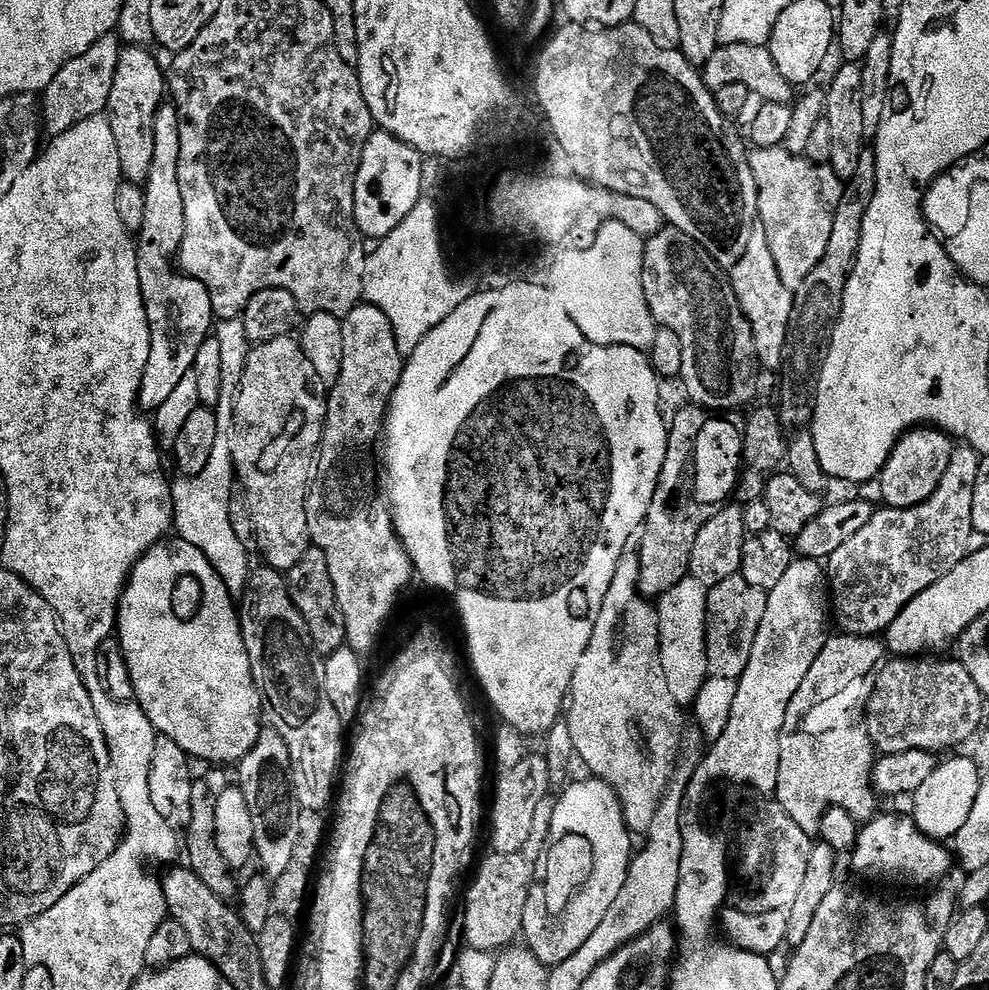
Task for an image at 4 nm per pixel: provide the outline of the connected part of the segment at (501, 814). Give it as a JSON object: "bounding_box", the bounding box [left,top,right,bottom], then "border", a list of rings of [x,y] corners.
{"bounding_box":[492,754,550,853],"border":[[[526,754],[523,756],[518,766],[509,772],[503,773],[501,779],[496,784],[496,797],[492,800],[492,848],[498,852],[518,852],[523,853],[524,843],[532,836],[532,827],[536,824],[536,811],[540,808],[540,803],[544,800],[544,795],[550,792],[548,783],[547,762],[543,755]]]}

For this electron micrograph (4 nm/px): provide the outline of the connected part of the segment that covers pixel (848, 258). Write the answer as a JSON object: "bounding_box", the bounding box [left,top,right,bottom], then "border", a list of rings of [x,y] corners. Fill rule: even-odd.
{"bounding_box":[778,150,876,430],"border":[[[866,150],[858,158],[858,166],[854,166],[854,174],[846,181],[842,202],[838,202],[838,214],[834,214],[834,227],[830,233],[830,246],[826,246],[826,254],[822,254],[822,262],[810,270],[806,282],[794,292],[794,315],[788,323],[788,347],[784,354],[784,362],[778,369],[780,375],[780,404],[778,411],[780,423],[785,429],[800,430],[812,419],[812,409],[816,402],[816,382],[822,363],[822,348],[832,338],[836,329],[836,321],[840,319],[840,307],[844,291],[848,285],[848,275],[858,254],[862,222],[866,210],[870,206],[870,198],[874,198],[876,189],[876,154]]]}

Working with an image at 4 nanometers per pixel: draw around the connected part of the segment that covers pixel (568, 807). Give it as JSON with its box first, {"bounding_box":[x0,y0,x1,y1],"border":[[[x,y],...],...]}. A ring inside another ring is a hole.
{"bounding_box":[522,779,634,966],"border":[[[587,779],[577,784],[569,783],[559,793],[560,801],[553,806],[552,821],[548,824],[544,861],[537,863],[532,873],[532,889],[524,911],[522,940],[545,966],[566,962],[566,958],[570,958],[570,954],[579,950],[589,940],[590,934],[598,930],[602,918],[606,918],[606,910],[614,906],[614,898],[618,898],[618,894],[622,894],[622,886],[626,886],[628,866],[634,855],[633,837],[628,831],[615,790],[604,780]]]}

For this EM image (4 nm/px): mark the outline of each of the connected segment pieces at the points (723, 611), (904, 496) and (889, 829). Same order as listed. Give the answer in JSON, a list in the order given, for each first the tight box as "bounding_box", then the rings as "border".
[{"bounding_box":[706,574,767,681],"border":[[[739,574],[708,589],[706,658],[709,677],[739,681],[750,662],[750,650],[754,650],[754,638],[758,638],[758,626],[762,626],[762,614],[766,614],[767,601],[767,592],[750,586],[750,582],[746,582],[746,578]]]},{"bounding_box":[878,426,953,508],"border":[[[931,426],[901,436],[878,477],[883,503],[890,508],[913,508],[929,500],[942,482],[942,474],[946,474],[946,466],[950,466],[953,451],[953,441]]]},{"bounding_box":[850,814,954,884],"border":[[[877,814],[861,827],[856,845],[853,846],[850,859],[852,868],[860,876],[869,876],[872,880],[913,880],[916,884],[928,884],[931,880],[940,880],[948,872],[948,867],[954,864],[954,856],[941,841],[931,840],[907,815],[883,816]]]}]

